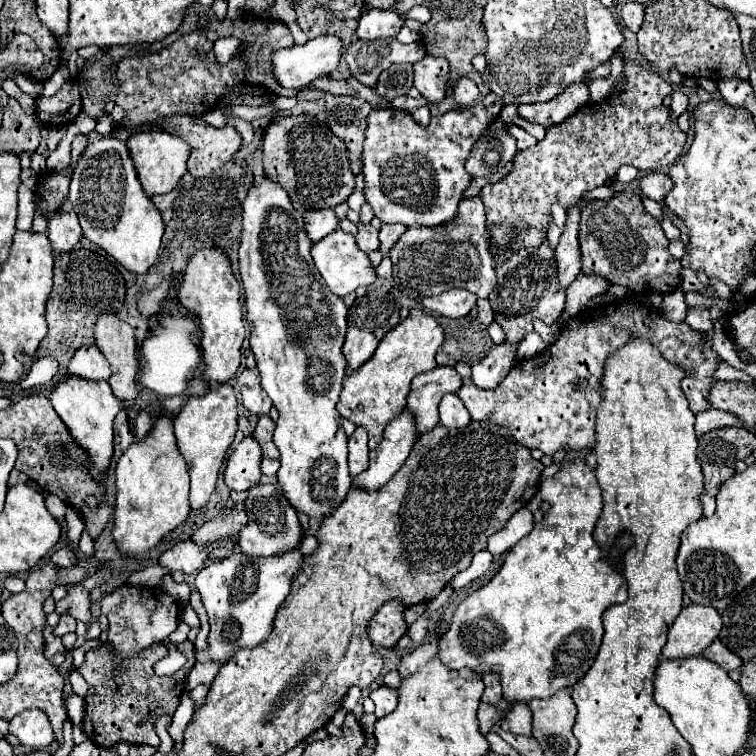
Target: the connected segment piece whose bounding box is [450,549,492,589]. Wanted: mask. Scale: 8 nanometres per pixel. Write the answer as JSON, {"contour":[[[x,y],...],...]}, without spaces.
{"contour":[[[484,549],[484,551],[478,551],[474,557],[472,557],[472,565],[466,569],[466,571],[462,571],[462,573],[458,573],[454,579],[452,579],[452,587],[454,589],[460,589],[460,587],[466,587],[468,583],[472,583],[474,579],[478,579],[488,567],[490,567],[490,563],[492,563],[492,553],[488,551],[488,549]]]}

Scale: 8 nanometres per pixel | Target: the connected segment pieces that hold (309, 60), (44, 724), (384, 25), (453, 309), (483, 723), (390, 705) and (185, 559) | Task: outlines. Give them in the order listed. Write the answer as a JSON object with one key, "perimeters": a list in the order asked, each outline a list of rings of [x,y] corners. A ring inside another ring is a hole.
{"perimeters":[[[[320,35],[316,39],[306,41],[304,45],[294,45],[294,47],[272,51],[272,55],[270,55],[272,73],[274,73],[274,79],[284,89],[306,89],[306,87],[310,87],[310,83],[314,79],[330,75],[338,67],[340,55],[342,55],[342,41],[334,35]]],[[[28,709],[18,713],[10,721],[10,733],[16,735],[24,747],[32,749],[44,749],[56,739],[48,717],[40,709]]],[[[370,9],[366,11],[360,21],[356,35],[362,39],[378,39],[378,37],[396,37],[400,27],[404,25],[404,17],[396,11],[384,9]]],[[[454,287],[450,291],[440,293],[440,295],[424,297],[424,299],[420,299],[420,303],[432,313],[458,319],[458,317],[464,317],[470,313],[470,309],[476,305],[476,295]]],[[[480,703],[480,709],[478,709],[478,721],[480,721],[480,731],[482,733],[488,733],[492,729],[492,725],[502,717],[502,709],[500,705],[486,705],[486,703]]],[[[382,685],[382,687],[378,687],[378,689],[374,689],[370,693],[370,699],[376,705],[374,715],[380,719],[380,717],[384,717],[384,715],[388,715],[388,713],[394,711],[394,707],[398,703],[398,693],[394,689],[388,689],[388,687]]],[[[186,539],[176,543],[172,549],[164,551],[160,555],[160,565],[168,567],[170,571],[184,571],[186,575],[192,575],[204,565],[206,559],[208,559],[206,549],[196,545],[192,539]]]]}

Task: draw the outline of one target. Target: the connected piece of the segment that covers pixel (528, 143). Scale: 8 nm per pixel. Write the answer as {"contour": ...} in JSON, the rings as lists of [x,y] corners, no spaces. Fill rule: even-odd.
{"contour":[[[510,127],[510,131],[512,131],[512,135],[516,137],[516,146],[517,151],[522,151],[522,149],[528,149],[528,147],[532,147],[532,145],[536,145],[538,141],[536,141],[536,137],[532,137],[530,133],[526,133],[522,127]]]}

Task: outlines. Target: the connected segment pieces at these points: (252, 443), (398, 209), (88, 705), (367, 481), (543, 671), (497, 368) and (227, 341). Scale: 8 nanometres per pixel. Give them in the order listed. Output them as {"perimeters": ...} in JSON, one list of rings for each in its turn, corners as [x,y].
{"perimeters":[[[[246,437],[234,453],[228,457],[224,469],[224,481],[232,491],[248,491],[260,481],[262,451],[254,437]]],[[[488,93],[476,105],[466,109],[452,109],[440,117],[432,117],[428,125],[418,125],[410,113],[402,109],[376,109],[368,115],[368,129],[364,141],[364,193],[366,201],[372,205],[374,215],[382,223],[400,223],[404,227],[436,227],[454,219],[458,203],[464,197],[464,191],[470,185],[470,175],[464,169],[464,163],[470,155],[472,145],[484,131],[484,127],[496,119],[504,103],[498,95]]],[[[184,641],[176,647],[182,655],[186,655],[188,661],[182,669],[178,669],[174,675],[168,675],[168,677],[158,677],[152,669],[152,665],[158,659],[168,655],[166,645],[162,643],[152,645],[130,659],[116,657],[113,647],[105,643],[96,649],[90,649],[85,654],[84,663],[78,669],[80,675],[86,679],[86,683],[90,685],[88,695],[84,699],[82,729],[94,745],[102,749],[114,747],[120,741],[134,743],[134,745],[142,745],[142,743],[154,745],[154,747],[160,745],[154,723],[158,721],[158,717],[172,715],[176,711],[176,707],[180,705],[180,695],[184,693],[182,689],[184,689],[186,675],[190,673],[196,661],[194,645],[190,641]]],[[[402,409],[402,413],[386,425],[380,445],[370,451],[368,471],[360,473],[354,479],[354,487],[364,487],[374,491],[380,489],[380,485],[388,483],[388,479],[392,479],[392,475],[404,465],[416,439],[418,431],[414,417],[412,413]]],[[[574,457],[570,459],[568,463],[564,463],[560,467],[560,471],[550,477],[550,479],[544,479],[540,483],[540,495],[544,501],[550,503],[550,509],[544,513],[542,521],[538,521],[534,525],[534,529],[524,537],[520,539],[506,555],[504,559],[504,565],[502,569],[496,573],[496,577],[484,585],[482,589],[474,591],[470,597],[466,597],[456,613],[454,613],[454,619],[452,623],[448,625],[448,631],[440,637],[440,657],[444,659],[444,663],[448,663],[448,667],[454,667],[454,669],[460,669],[460,667],[470,667],[472,671],[476,673],[488,673],[488,671],[498,671],[500,673],[500,681],[502,681],[502,689],[504,689],[504,699],[512,701],[512,703],[528,703],[532,699],[548,699],[552,697],[560,687],[572,687],[576,681],[580,681],[586,671],[590,669],[590,665],[594,663],[596,655],[598,655],[598,647],[600,647],[600,641],[602,641],[602,613],[610,607],[610,605],[616,605],[616,603],[624,603],[626,597],[628,597],[628,583],[624,579],[624,575],[620,575],[620,571],[616,571],[618,567],[618,559],[620,555],[632,547],[632,537],[630,535],[620,535],[620,539],[616,539],[616,549],[610,549],[610,551],[602,551],[602,547],[594,541],[594,525],[600,517],[600,509],[602,509],[602,497],[600,497],[600,487],[598,487],[598,481],[596,481],[596,475],[594,475],[594,469],[580,457]]],[[[508,341],[492,345],[486,357],[472,367],[472,381],[482,389],[496,387],[504,379],[504,375],[508,375],[512,365],[518,361],[516,349],[518,343],[508,343]]],[[[210,247],[198,249],[182,277],[182,285],[178,291],[178,299],[184,307],[194,311],[202,337],[200,351],[206,363],[204,377],[212,385],[230,381],[240,367],[240,345],[244,341],[244,323],[242,323],[242,303],[240,303],[240,285],[230,269],[230,259],[224,251]]]]}

